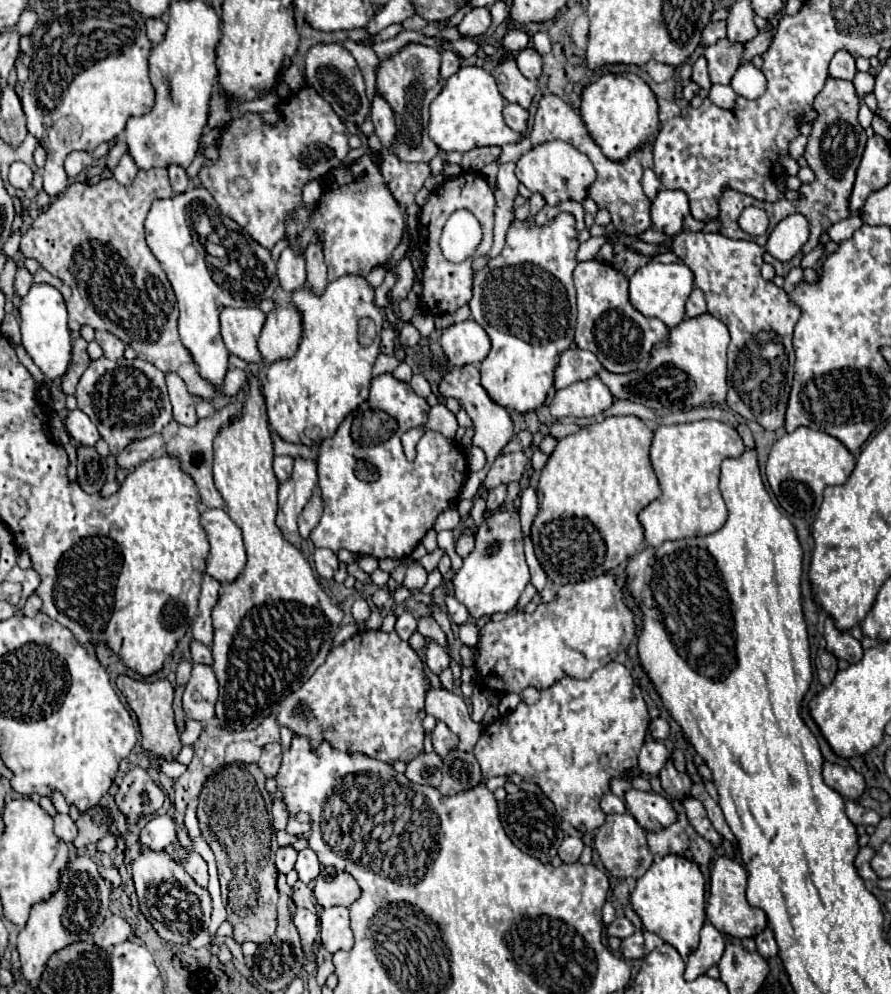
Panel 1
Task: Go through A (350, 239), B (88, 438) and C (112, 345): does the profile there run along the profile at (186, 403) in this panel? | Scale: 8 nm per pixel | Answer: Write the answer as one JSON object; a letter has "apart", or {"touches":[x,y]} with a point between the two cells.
{"A":"apart","B":"apart","C":"apart"}

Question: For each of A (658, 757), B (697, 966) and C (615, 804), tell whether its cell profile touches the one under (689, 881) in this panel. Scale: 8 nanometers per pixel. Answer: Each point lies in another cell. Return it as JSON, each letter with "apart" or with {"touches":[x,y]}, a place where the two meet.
{"A":"apart","B":{"touches":[698,942]},"C":"apart"}

